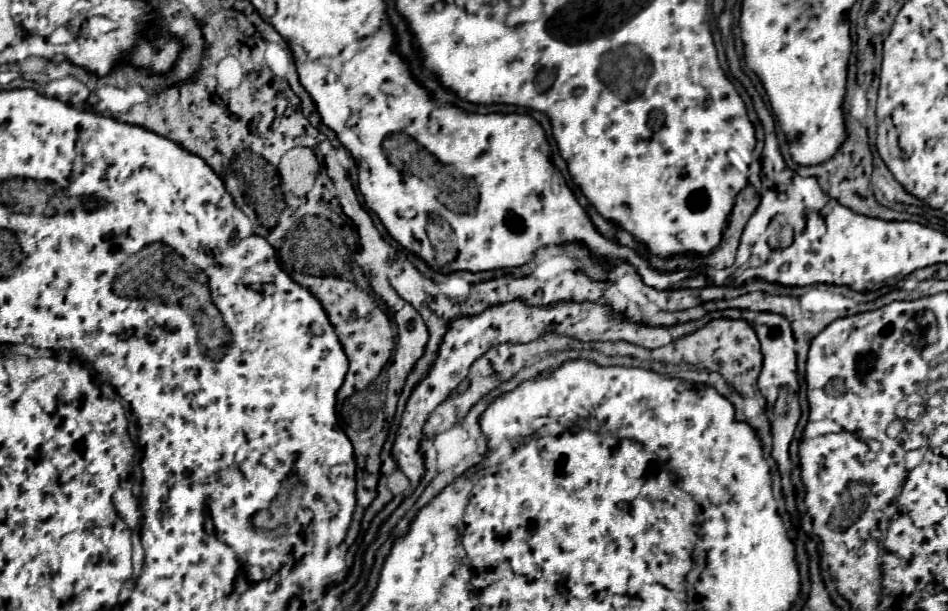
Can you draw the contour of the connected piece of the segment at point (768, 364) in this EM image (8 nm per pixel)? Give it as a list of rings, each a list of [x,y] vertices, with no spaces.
[[[744,311],[744,319],[752,325],[752,329],[758,335],[760,349],[764,355],[762,363],[762,373],[758,377],[758,387],[762,395],[766,397],[766,415],[772,423],[772,437],[774,437],[774,447],[772,447],[772,457],[778,463],[778,469],[782,473],[782,489],[784,495],[792,501],[794,499],[794,485],[790,481],[790,471],[792,463],[788,457],[788,445],[792,441],[796,423],[800,419],[800,405],[798,405],[798,377],[796,377],[796,347],[794,347],[794,335],[790,329],[790,323],[784,317],[778,317],[776,313],[758,313],[758,311]]]

